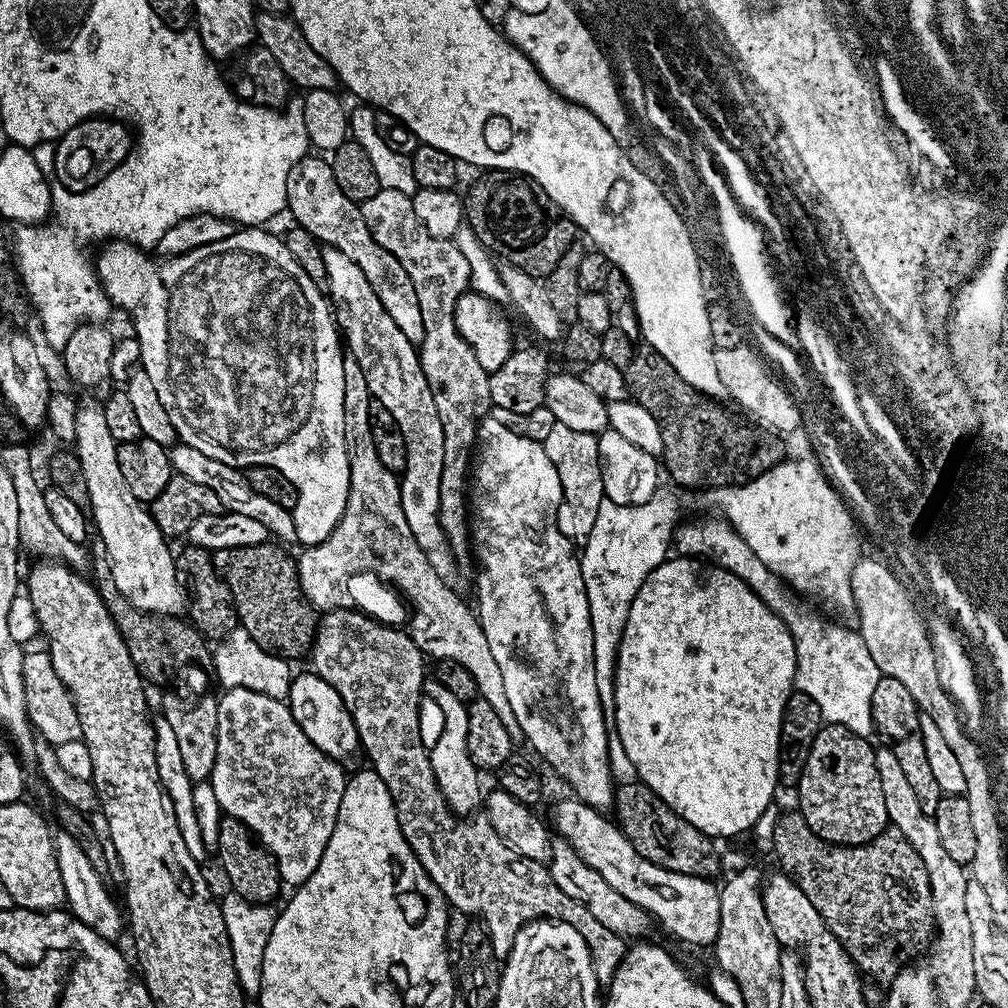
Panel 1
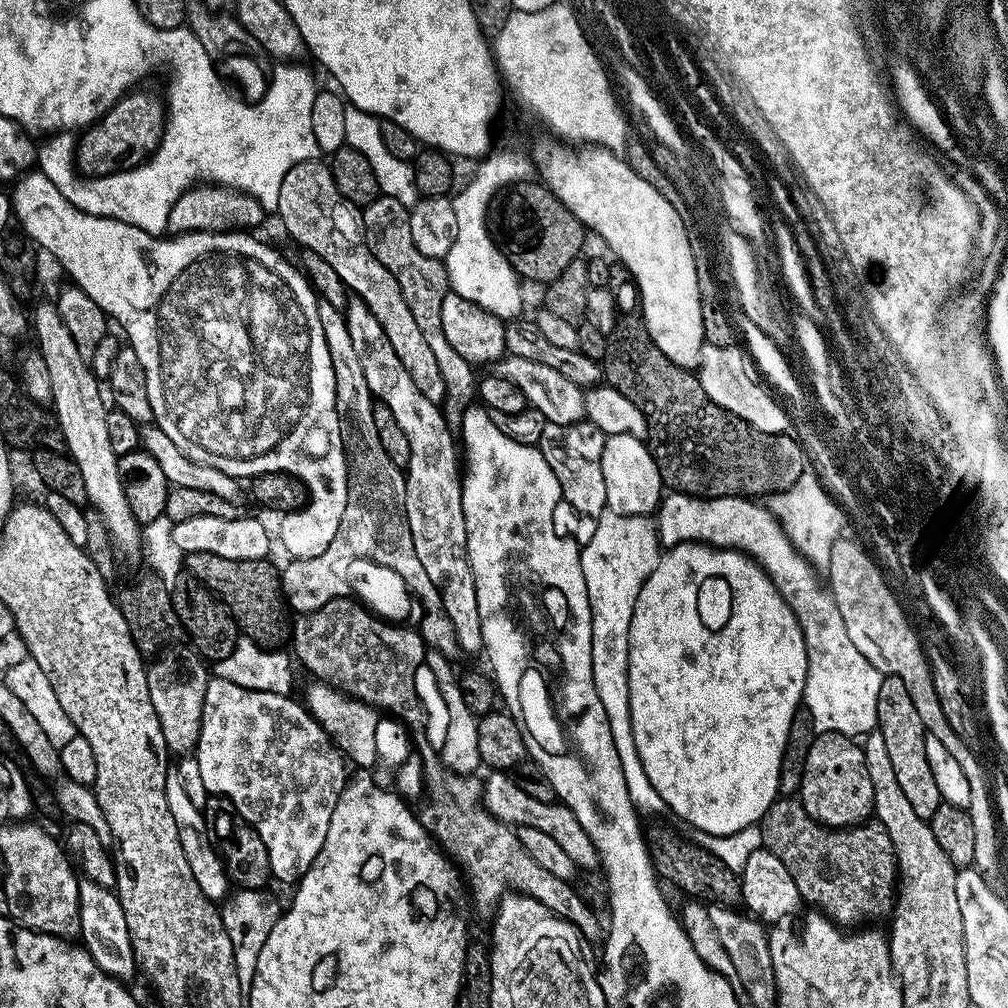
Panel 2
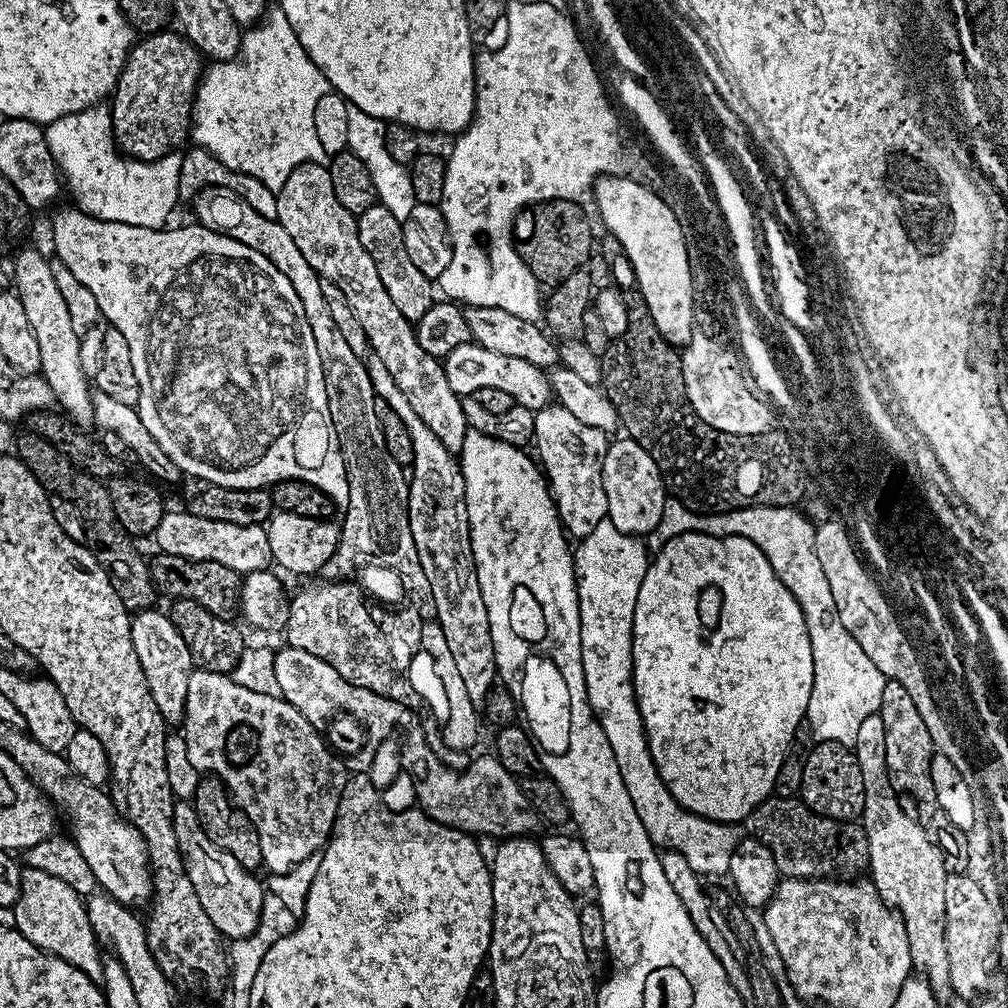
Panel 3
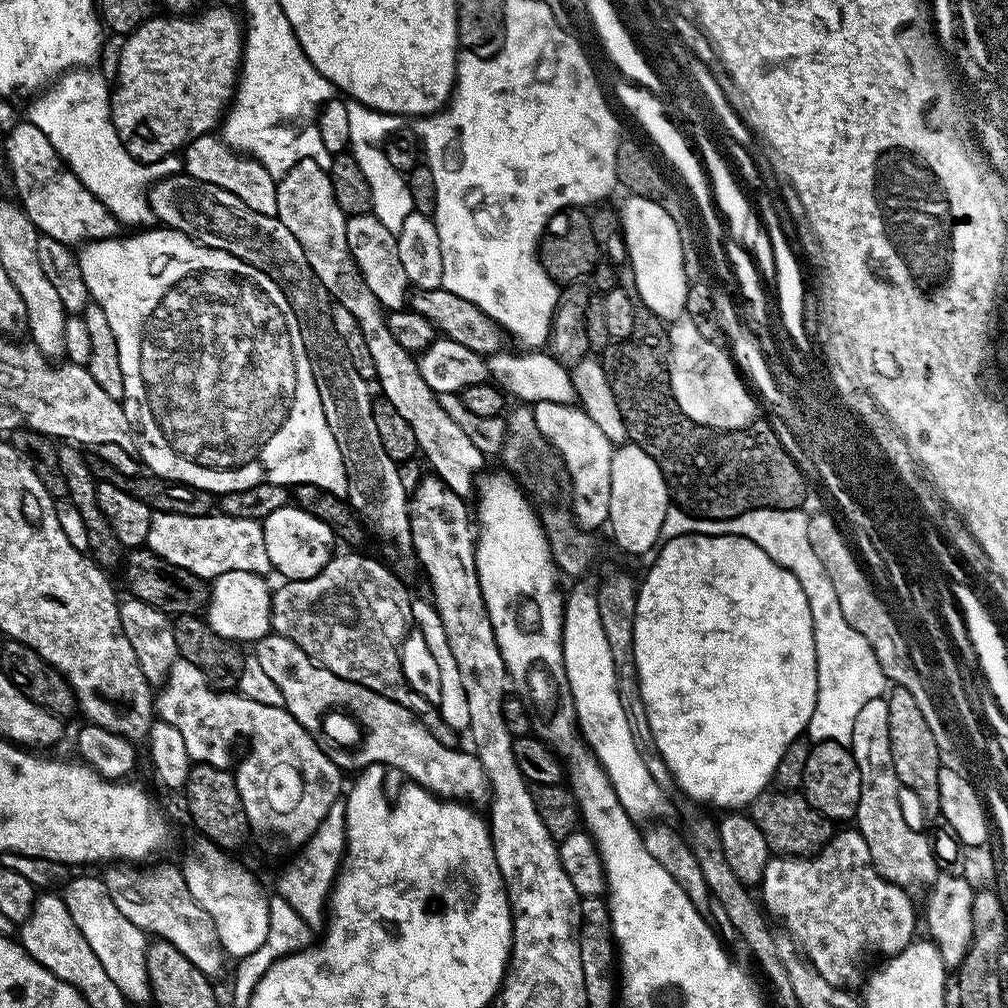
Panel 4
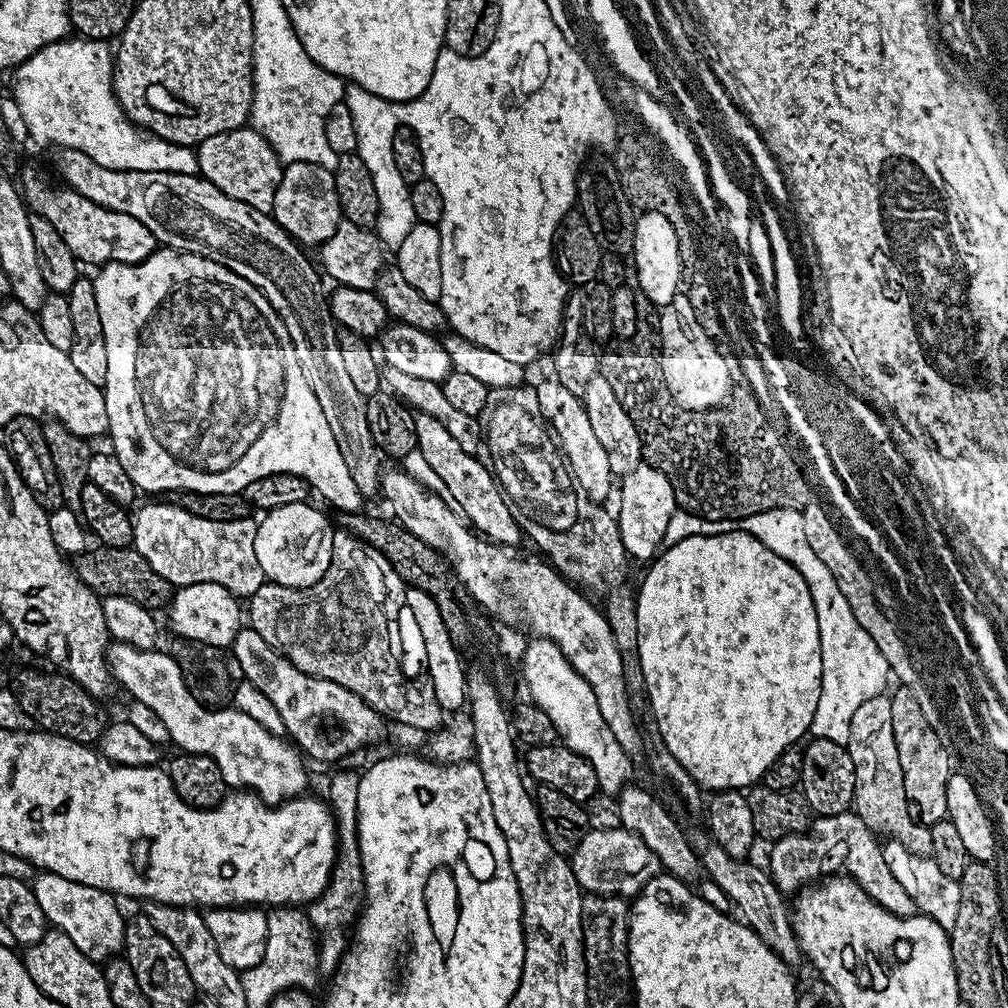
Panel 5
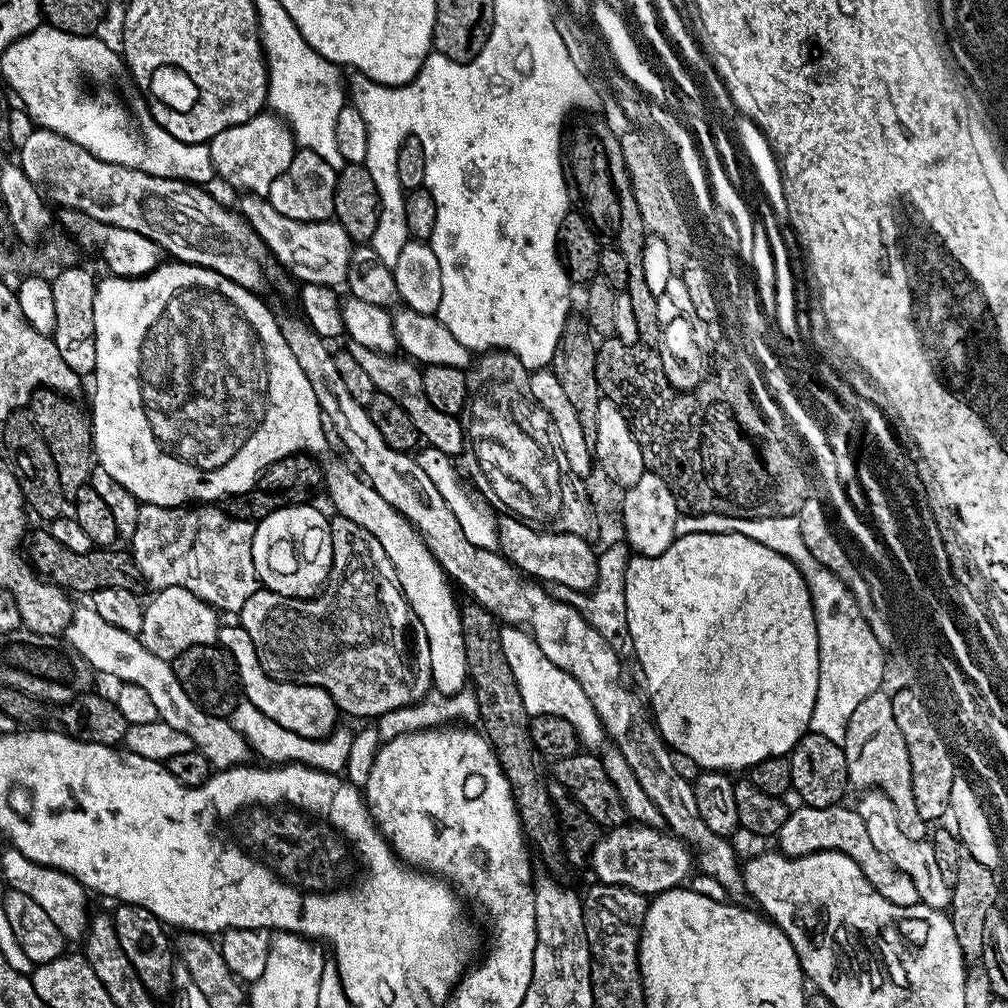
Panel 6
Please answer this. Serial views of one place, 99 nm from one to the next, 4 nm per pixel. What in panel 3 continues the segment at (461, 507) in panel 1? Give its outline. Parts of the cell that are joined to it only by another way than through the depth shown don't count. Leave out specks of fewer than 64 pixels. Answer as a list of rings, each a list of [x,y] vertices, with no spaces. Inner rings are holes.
[[[378,202],[374,206],[370,206],[370,210],[359,213],[356,229],[366,254],[370,254],[370,258],[374,258],[374,266],[378,270],[379,277],[382,278],[382,284],[386,286],[386,292],[393,299],[394,306],[398,306],[398,310],[402,310],[402,314],[407,320],[413,322],[420,320],[434,303],[434,297],[432,297],[434,284],[433,281],[426,278],[426,274],[422,274],[422,270],[418,270],[418,266],[410,258],[410,254],[406,254],[401,221],[396,220],[390,210]]]

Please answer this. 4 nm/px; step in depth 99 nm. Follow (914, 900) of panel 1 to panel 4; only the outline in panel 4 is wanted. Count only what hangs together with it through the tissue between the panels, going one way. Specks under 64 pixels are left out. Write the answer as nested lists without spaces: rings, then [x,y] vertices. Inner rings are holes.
[[[766,790],[750,805],[752,820],[762,830],[769,849],[778,856],[811,856],[820,851],[834,835],[833,821],[816,812],[799,791]]]

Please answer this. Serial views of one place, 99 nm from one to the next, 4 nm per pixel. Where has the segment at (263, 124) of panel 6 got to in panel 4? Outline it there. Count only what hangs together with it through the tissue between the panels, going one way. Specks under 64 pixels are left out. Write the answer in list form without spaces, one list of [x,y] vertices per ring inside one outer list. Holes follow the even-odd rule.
[[[209,134],[194,138],[194,142],[190,142],[187,148],[183,149],[182,168],[200,184],[220,187],[237,195],[255,213],[270,216],[278,214],[277,181],[258,161],[243,152],[235,152],[219,135]]]

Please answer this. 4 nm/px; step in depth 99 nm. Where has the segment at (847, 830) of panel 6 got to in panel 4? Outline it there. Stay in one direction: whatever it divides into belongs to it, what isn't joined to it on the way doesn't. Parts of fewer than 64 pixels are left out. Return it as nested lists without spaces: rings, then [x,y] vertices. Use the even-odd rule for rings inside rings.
[[[858,830],[851,831],[837,831],[811,856],[773,855],[758,885],[764,895],[763,907],[784,923],[783,931],[796,940],[818,974],[839,986],[855,978],[859,952],[871,948],[883,954],[902,952],[917,935],[916,908],[908,897],[909,889],[887,880],[873,866],[866,838]]]

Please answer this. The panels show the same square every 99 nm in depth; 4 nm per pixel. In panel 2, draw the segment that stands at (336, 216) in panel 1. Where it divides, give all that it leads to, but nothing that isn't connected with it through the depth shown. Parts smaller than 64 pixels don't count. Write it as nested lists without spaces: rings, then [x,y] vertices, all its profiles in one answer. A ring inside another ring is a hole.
[[[317,158],[298,162],[298,166],[290,166],[286,178],[282,178],[282,190],[278,190],[275,215],[280,216],[285,230],[300,243],[300,248],[314,251],[324,258],[343,277],[347,287],[368,307],[370,314],[374,314],[374,318],[382,322],[382,330],[386,330],[386,338],[390,338],[394,354],[398,354],[402,366],[406,366],[406,374],[410,374],[420,393],[433,402],[443,401],[444,383],[442,370],[438,370],[438,361],[434,359],[430,346],[426,346],[426,338],[422,338],[422,330],[418,330],[418,322],[414,322],[414,314],[410,314],[410,306],[406,306],[406,298],[402,296],[394,274],[388,275],[380,267],[378,258],[370,254],[357,205],[344,199],[335,185],[331,167],[322,161],[323,159]]]

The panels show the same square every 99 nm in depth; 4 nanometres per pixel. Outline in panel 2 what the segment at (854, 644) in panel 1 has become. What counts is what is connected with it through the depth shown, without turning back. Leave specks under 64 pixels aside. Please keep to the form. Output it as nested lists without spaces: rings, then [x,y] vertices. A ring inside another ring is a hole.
[[[669,491],[660,501],[654,516],[659,543],[665,549],[679,544],[709,544],[712,548],[731,548],[756,561],[774,582],[778,594],[798,618],[802,638],[806,642],[806,686],[803,707],[812,716],[817,733],[837,732],[843,736],[863,738],[877,727],[878,686],[884,676],[869,662],[866,654],[850,642],[846,622],[838,614],[831,591],[818,577],[804,555],[792,545],[782,526],[763,503],[747,496],[687,496]]]

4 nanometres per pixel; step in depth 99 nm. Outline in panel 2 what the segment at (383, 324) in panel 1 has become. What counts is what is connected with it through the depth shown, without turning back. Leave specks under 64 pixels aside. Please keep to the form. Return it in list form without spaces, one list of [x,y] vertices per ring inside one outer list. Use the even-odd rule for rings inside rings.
[[[358,298],[349,299],[344,312],[350,339],[362,362],[362,374],[366,374],[366,386],[379,403],[390,406],[394,422],[402,426],[406,442],[410,442],[410,462],[406,469],[404,485],[404,517],[408,520],[410,534],[414,538],[414,554],[418,554],[420,570],[438,590],[442,606],[454,626],[456,642],[461,653],[480,652],[483,649],[482,622],[478,618],[478,598],[474,590],[474,574],[468,561],[468,531],[462,514],[462,464],[458,459],[458,444],[452,441],[453,429],[445,413],[440,412],[433,401],[428,400],[414,386],[406,366],[394,354],[382,322],[370,314],[370,310]]]

